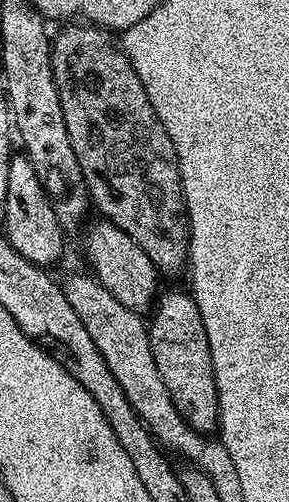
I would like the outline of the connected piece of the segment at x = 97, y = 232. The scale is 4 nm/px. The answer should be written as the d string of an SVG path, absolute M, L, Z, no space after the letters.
M99 220L91 230L91 262L95 265L94 278L109 292L113 292L113 296L117 296L125 308L140 316L152 309L161 290L161 275L155 269L153 260L149 260L149 256L141 252L137 243L125 232L121 232L121 228L112 222Z

